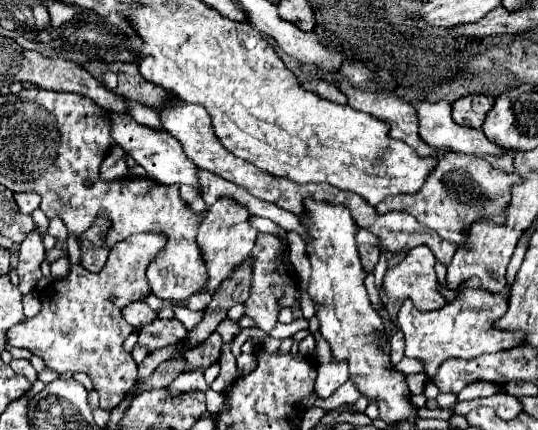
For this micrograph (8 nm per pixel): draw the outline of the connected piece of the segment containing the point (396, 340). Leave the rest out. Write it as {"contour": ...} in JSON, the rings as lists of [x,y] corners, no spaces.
{"contour":[[[397,330],[389,340],[391,344],[390,360],[392,364],[397,365],[397,362],[403,358],[403,348],[405,348],[405,342],[403,342],[403,334]]]}

